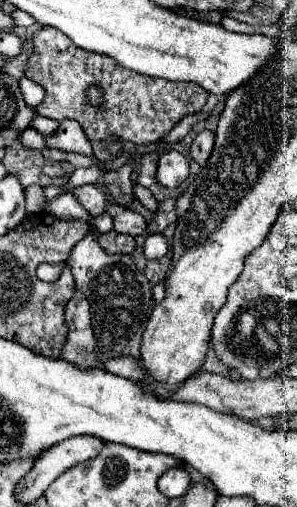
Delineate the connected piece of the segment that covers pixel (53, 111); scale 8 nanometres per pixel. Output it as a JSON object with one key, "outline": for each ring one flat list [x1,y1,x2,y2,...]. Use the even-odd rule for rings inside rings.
{"outline":[[42,27,40,31,36,31,32,43,34,53,28,59,24,75,28,75,46,89,46,97,36,107,36,111,42,117,50,117,56,121,78,121,86,137,94,141,116,135,124,141,140,145,156,143,166,137,184,115,198,113,208,101,208,91,196,83,178,83,134,73,104,53,92,53,76,47,64,33,54,27],[92,83,104,89,102,119,90,119,90,103,84,99,84,91]]}

